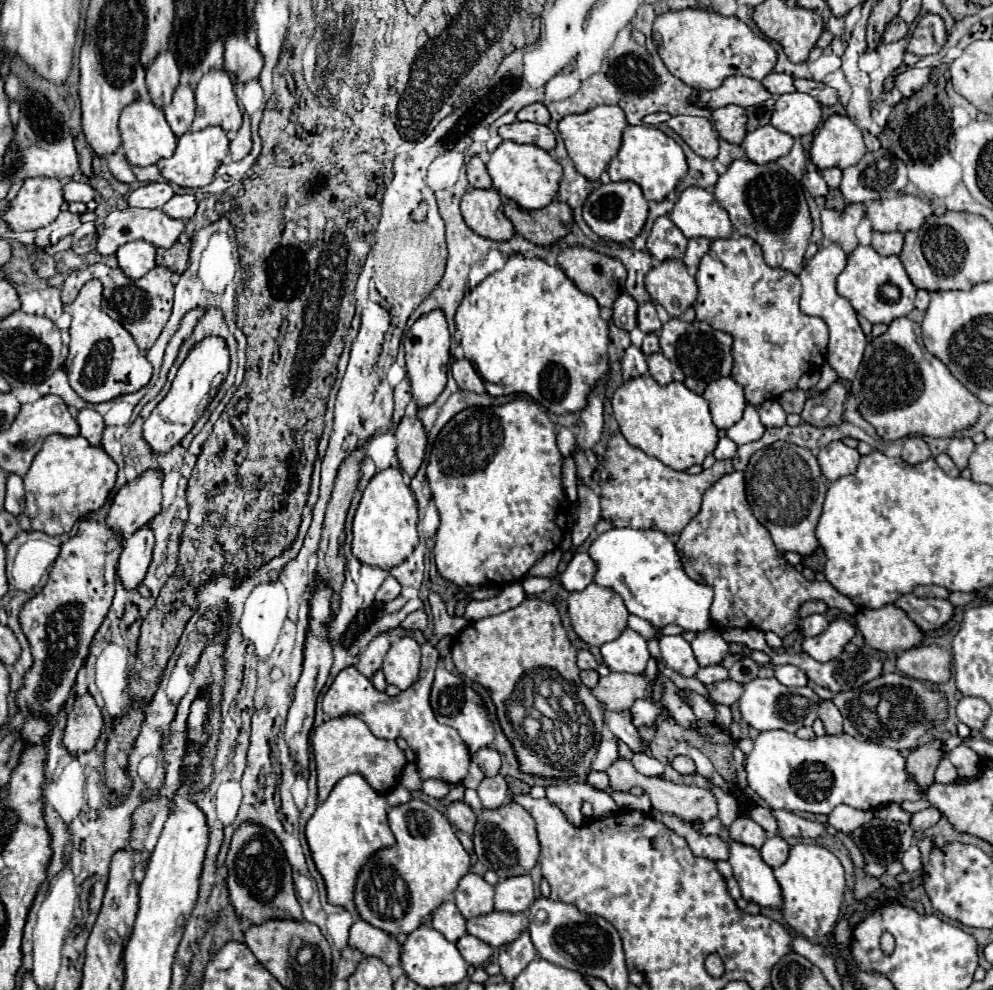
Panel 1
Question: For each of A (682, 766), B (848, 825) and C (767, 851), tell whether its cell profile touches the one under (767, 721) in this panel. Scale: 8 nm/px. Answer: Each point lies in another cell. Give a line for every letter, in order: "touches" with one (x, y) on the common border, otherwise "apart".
A: apart
B: apart
C: apart

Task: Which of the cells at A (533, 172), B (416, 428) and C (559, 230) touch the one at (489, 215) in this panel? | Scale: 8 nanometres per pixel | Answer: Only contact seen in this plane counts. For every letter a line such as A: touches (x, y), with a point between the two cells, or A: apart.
A: touches (499, 193)
B: apart
C: touches (508, 217)

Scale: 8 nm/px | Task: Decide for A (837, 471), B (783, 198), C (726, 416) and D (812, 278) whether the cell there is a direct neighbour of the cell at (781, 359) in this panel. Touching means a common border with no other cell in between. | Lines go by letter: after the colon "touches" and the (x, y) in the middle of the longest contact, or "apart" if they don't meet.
A: apart
B: touches (763, 255)
C: touches (739, 385)
D: touches (813, 316)

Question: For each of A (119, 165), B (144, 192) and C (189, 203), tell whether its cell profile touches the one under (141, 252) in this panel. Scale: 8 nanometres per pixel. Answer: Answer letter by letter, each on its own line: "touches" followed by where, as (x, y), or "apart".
A: apart
B: apart
C: apart

